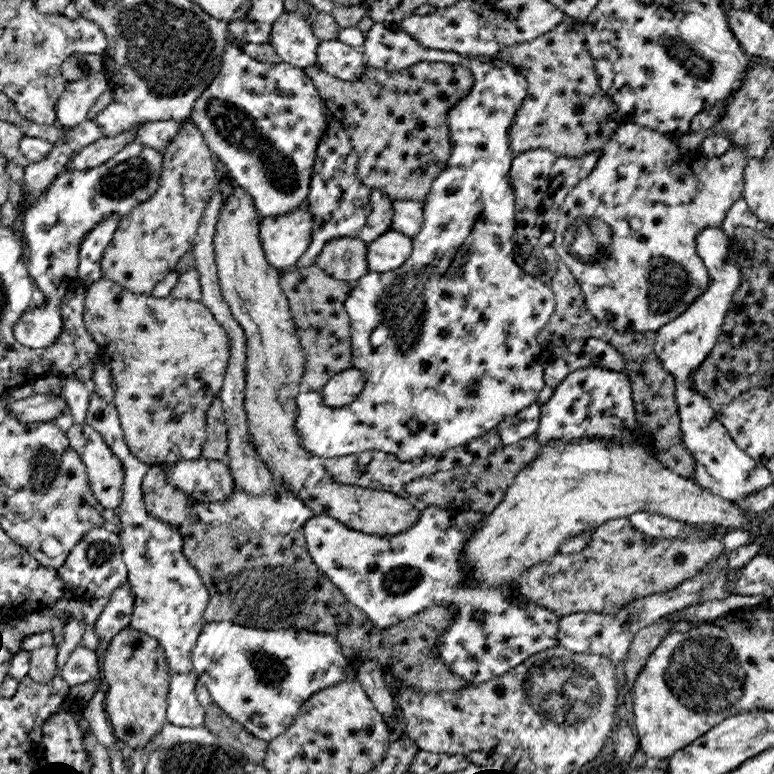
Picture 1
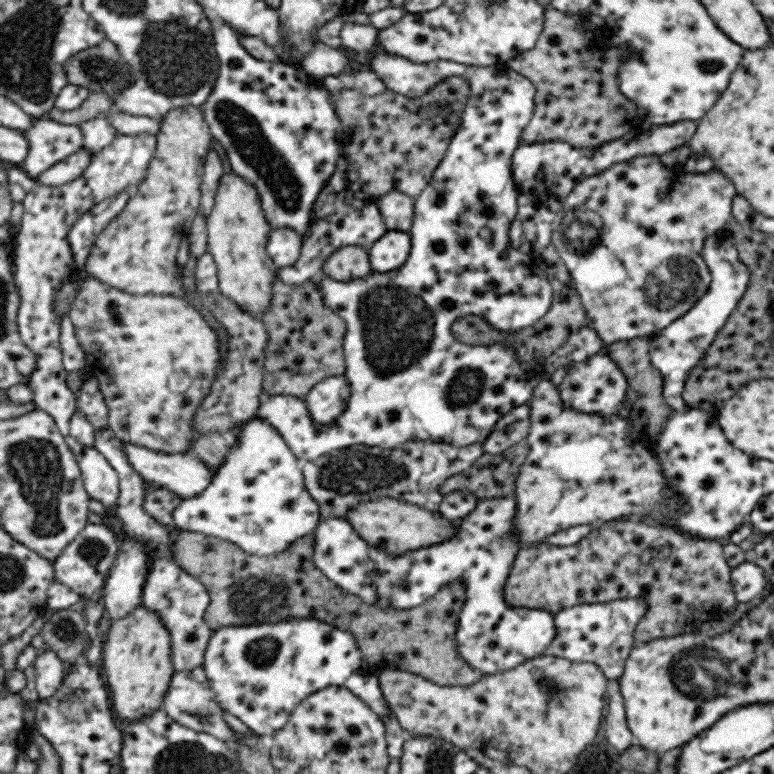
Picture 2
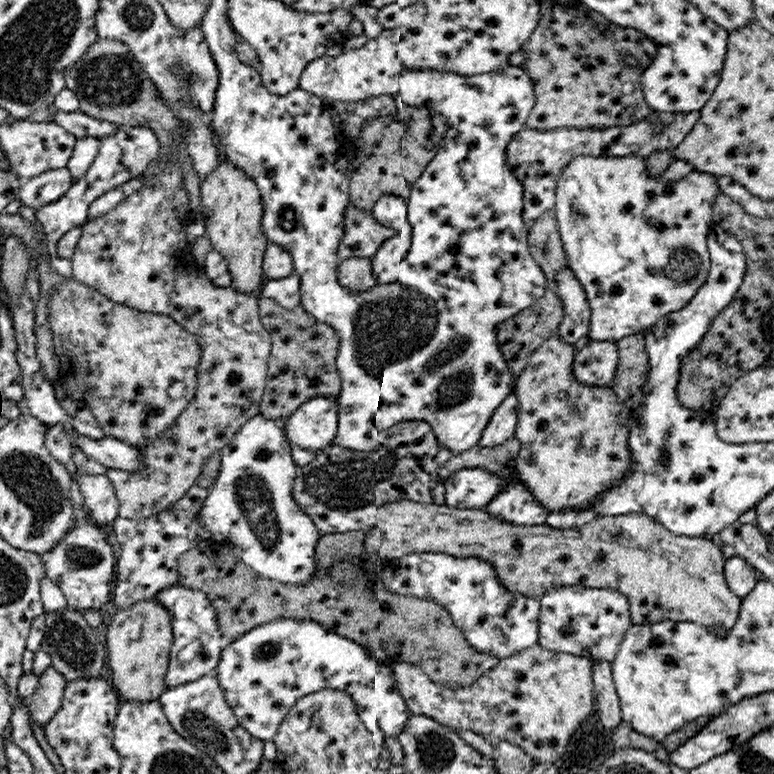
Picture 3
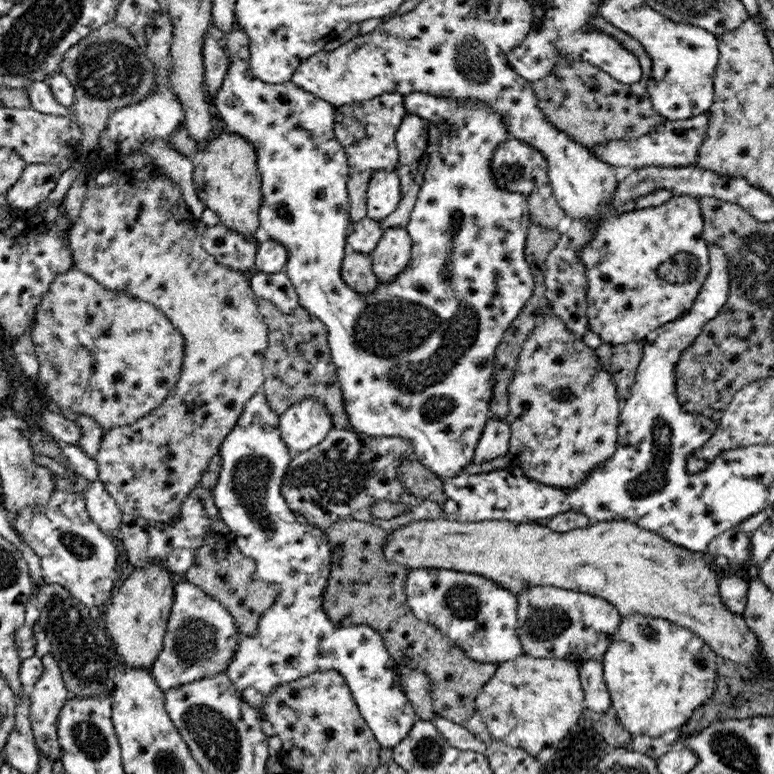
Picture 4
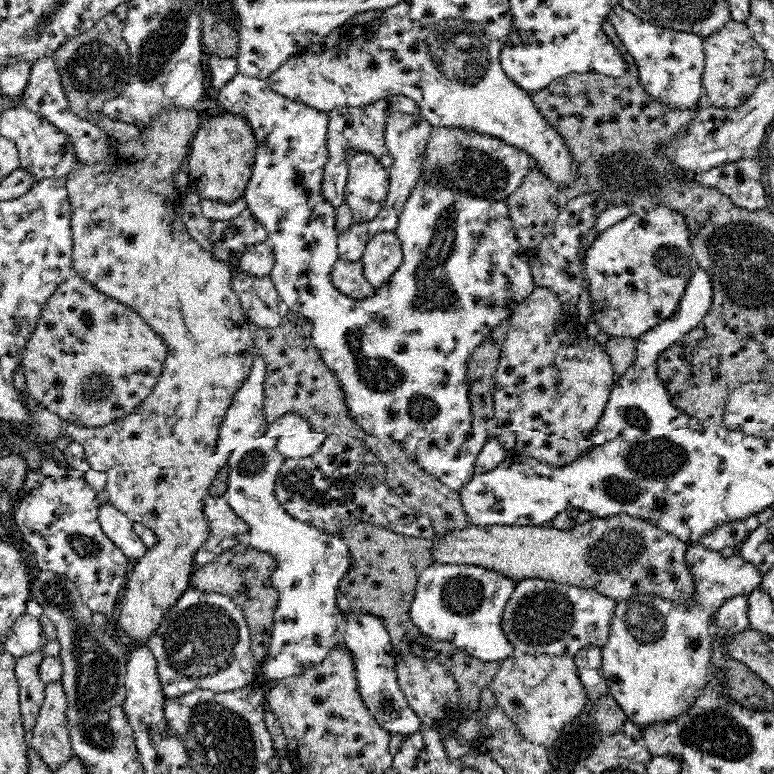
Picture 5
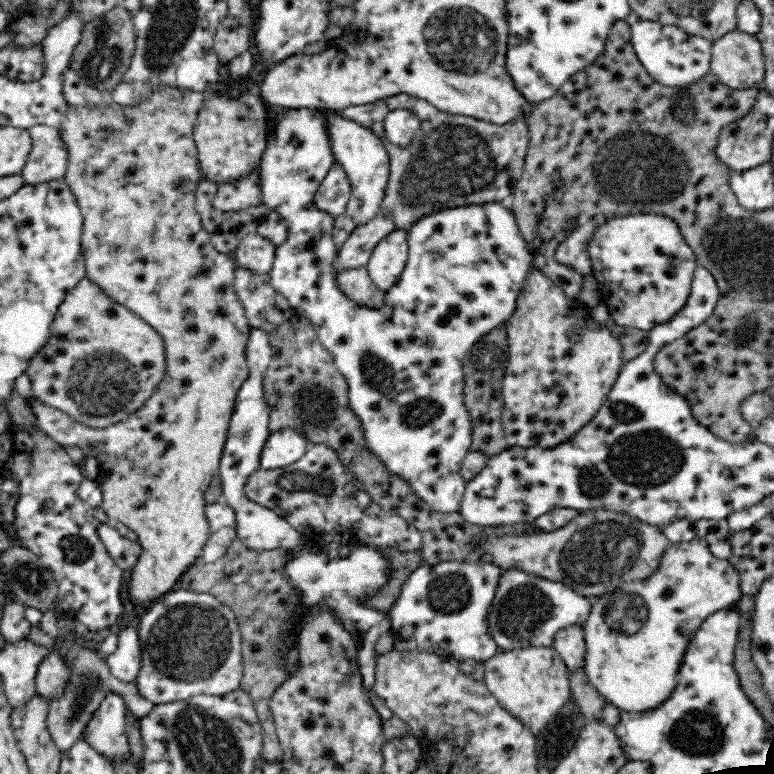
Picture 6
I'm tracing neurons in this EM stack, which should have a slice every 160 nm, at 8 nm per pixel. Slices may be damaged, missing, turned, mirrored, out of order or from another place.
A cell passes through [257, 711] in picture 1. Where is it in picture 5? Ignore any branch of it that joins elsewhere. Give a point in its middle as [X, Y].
[310, 563]

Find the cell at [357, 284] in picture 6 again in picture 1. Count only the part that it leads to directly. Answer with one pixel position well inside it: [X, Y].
[345, 259]

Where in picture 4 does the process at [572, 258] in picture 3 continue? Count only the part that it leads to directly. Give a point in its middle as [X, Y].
[645, 268]

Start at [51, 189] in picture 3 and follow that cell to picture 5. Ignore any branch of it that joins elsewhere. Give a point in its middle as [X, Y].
[21, 182]

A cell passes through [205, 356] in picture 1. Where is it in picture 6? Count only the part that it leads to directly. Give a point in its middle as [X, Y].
[102, 362]

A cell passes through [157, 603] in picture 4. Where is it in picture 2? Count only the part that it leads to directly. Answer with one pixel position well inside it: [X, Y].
[137, 654]

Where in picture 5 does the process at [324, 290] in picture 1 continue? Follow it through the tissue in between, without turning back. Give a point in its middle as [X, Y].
[297, 380]

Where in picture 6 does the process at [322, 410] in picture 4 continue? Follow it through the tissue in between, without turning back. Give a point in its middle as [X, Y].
[284, 447]

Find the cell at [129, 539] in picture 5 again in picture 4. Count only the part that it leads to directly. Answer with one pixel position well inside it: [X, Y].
[103, 511]

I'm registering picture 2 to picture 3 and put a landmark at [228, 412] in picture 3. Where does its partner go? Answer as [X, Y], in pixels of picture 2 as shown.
[228, 403]

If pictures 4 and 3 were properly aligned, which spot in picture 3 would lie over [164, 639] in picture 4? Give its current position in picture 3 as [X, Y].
[164, 648]

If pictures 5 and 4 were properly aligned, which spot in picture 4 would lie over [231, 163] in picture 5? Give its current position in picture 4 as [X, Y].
[239, 162]

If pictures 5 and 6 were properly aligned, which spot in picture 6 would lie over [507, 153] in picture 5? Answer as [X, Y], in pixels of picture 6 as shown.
[515, 152]

